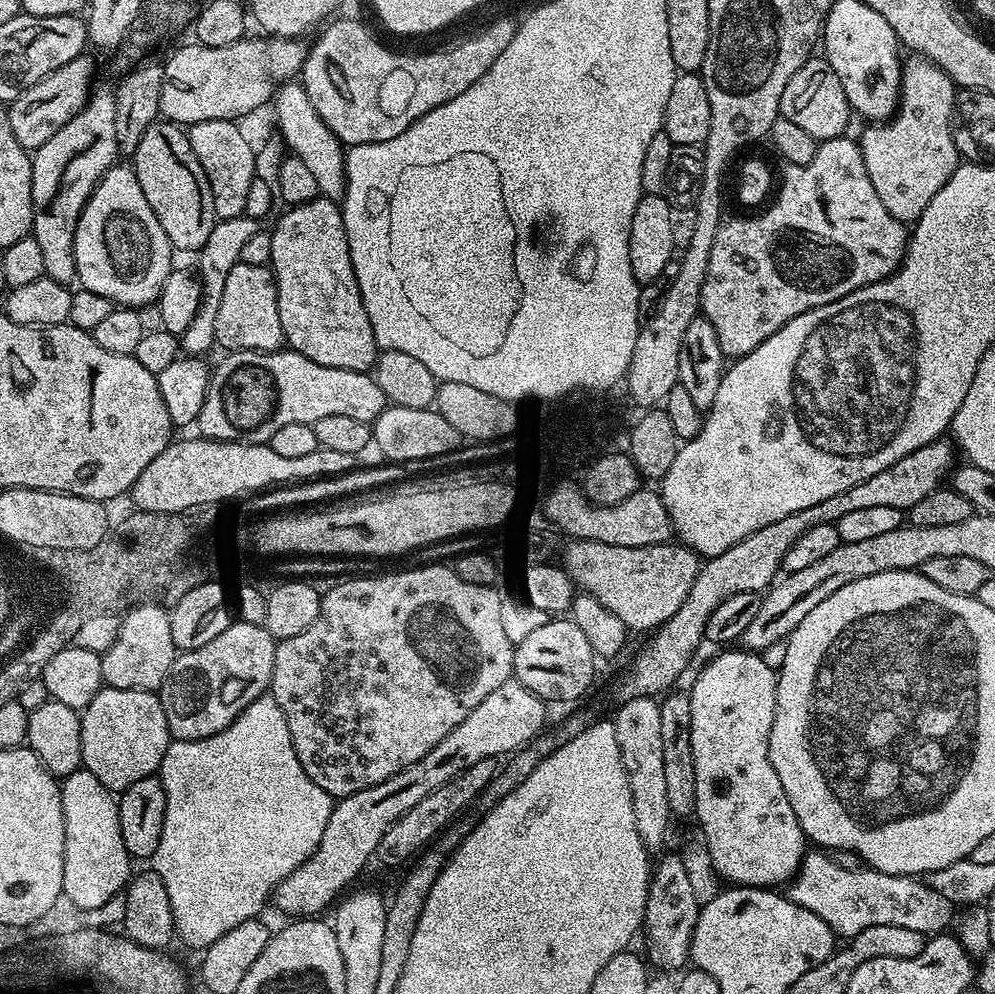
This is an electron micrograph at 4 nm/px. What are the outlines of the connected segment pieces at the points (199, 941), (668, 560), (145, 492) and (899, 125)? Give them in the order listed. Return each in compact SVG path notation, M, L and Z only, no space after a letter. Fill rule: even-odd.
M271 694L259 696L226 730L214 734L205 740L172 740L168 745L166 754L160 763L158 773L162 786L166 790L166 818L162 826L162 838L158 842L158 850L150 858L151 871L157 872L166 886L166 894L170 894L170 910L174 914L176 923L175 935L180 936L192 948L203 950L209 948L226 930L234 930L238 922L257 919L261 915L264 904L269 903L273 890L282 882L291 872L298 870L310 854L322 842L322 830L326 830L326 822L330 822L330 814L334 807L334 797L326 794L318 782L314 782L302 770L302 762L298 762L298 754L294 750L294 742L290 738L290 726L286 726L286 714L282 714L282 706Z
M572 540L569 548L562 552L562 567L569 579L581 593L593 596L603 608L618 614L629 630L636 628L647 633L664 624L676 613L678 606L686 602L686 594L690 594L690 586L694 586L694 578L702 563L691 548L685 548L679 542L655 544L649 548L631 548L630 546L606 546L606 542L590 542L589 540Z
M177 439L169 443L162 454L158 454L158 458L154 458L142 474L138 474L131 486L130 497L139 511L178 512L199 504L219 505L220 500L232 500L235 496L244 498L289 482L340 476L355 469L358 464L357 457L321 447L299 458L282 458L271 443L239 444L229 440L195 439Z
M909 55L900 69L900 102L894 115L887 122L872 122L867 125L858 143L862 150L862 162L866 162L866 174L874 186L878 198L882 198L882 206L894 214L894 218L905 222L914 222L930 206L930 198L946 186L948 179L961 163L962 157L956 151L956 143L952 137L954 113L956 111L956 93L958 89L934 62L925 56Z

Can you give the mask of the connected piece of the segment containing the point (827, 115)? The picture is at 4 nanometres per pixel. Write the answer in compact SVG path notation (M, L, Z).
M810 58L796 71L794 78L786 82L780 99L780 115L790 118L790 122L795 122L819 142L845 135L849 131L848 119L853 119L854 113L848 106L842 82L838 82L838 74L834 74L834 66L826 59Z

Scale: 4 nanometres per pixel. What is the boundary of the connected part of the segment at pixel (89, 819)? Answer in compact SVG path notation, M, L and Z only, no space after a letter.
M80 767L78 771L63 777L60 784L62 798L62 818L64 819L64 873L62 874L63 899L69 900L76 910L92 910L103 906L110 898L123 893L133 875L133 857L126 850L126 842L122 842L122 826L118 822L117 797L94 774Z

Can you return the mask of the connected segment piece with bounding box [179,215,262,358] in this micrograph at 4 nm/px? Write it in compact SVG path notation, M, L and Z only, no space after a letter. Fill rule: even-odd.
M246 215L217 220L214 230L210 230L210 238L206 238L198 253L200 259L198 279L202 286L202 302L198 306L198 314L194 314L194 322L190 322L190 326L186 326L186 330L179 336L180 347L187 355L200 358L205 355L203 352L214 348L216 344L214 321L218 318L218 305L222 303L222 290L226 290L226 274L230 274L232 267L240 263L240 255L246 241L261 230L261 221Z

